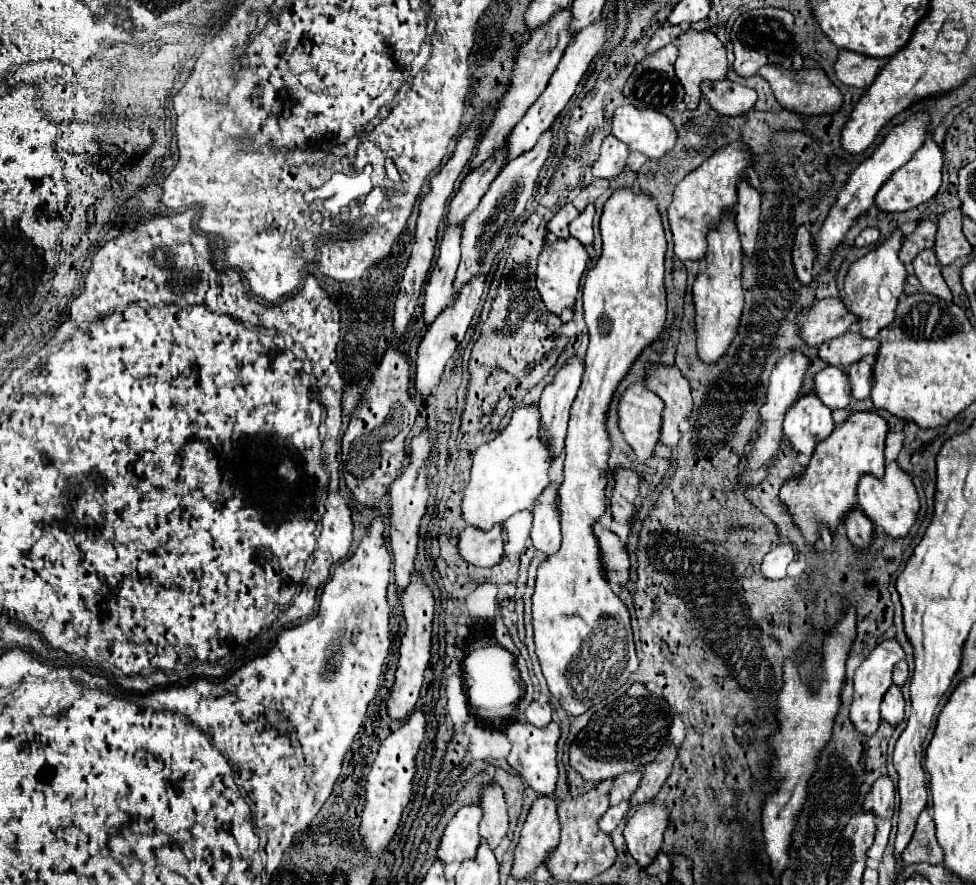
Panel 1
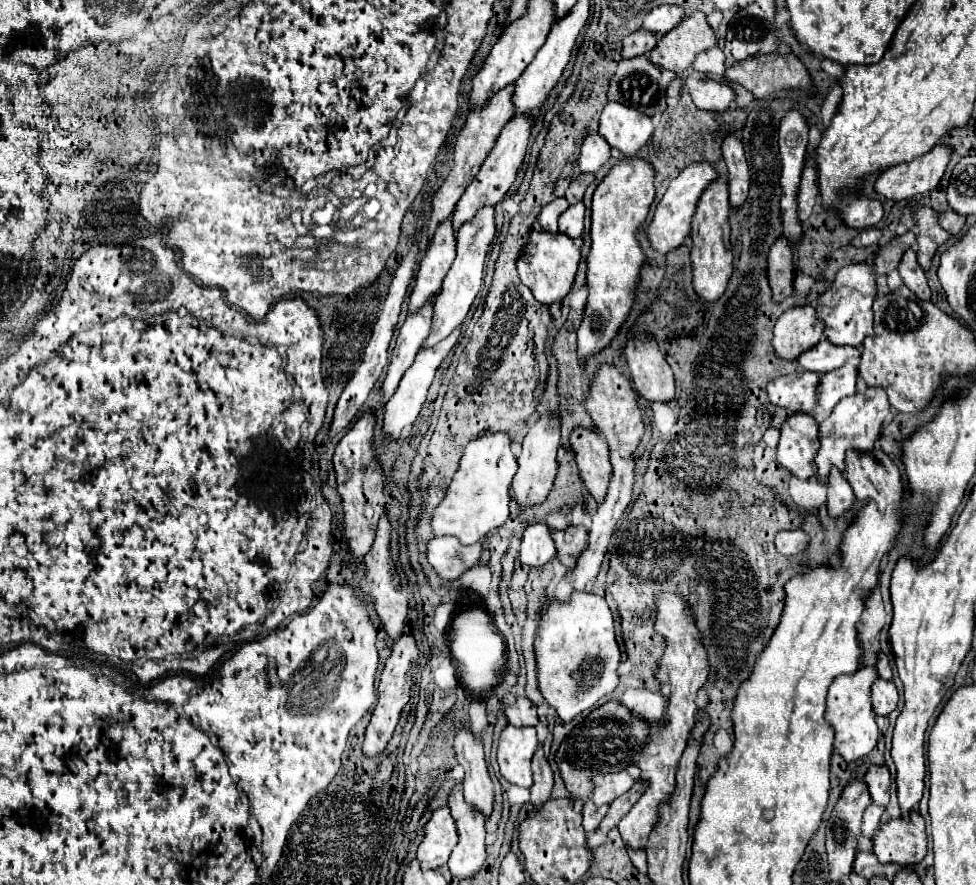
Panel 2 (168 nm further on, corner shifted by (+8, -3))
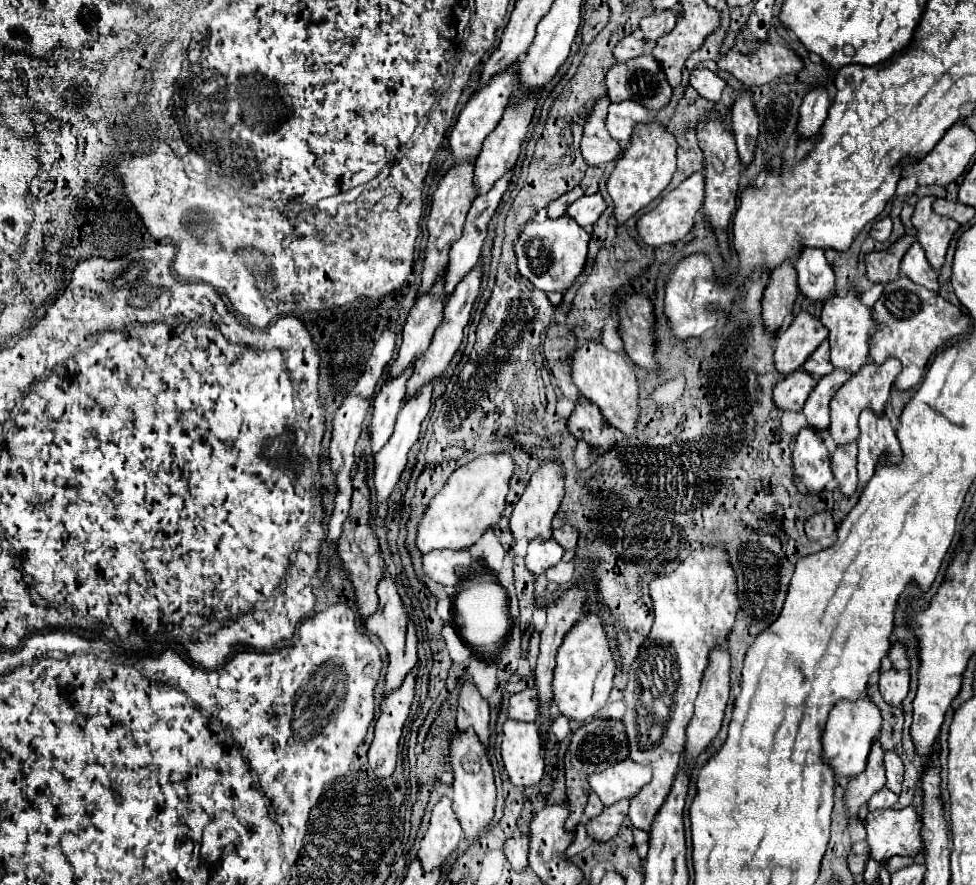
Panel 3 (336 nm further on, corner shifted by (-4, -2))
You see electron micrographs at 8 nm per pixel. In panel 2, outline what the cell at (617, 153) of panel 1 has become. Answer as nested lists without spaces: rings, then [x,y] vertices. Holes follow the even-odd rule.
[[[597,132],[589,134],[579,152],[581,172],[597,172],[611,158],[611,146]]]

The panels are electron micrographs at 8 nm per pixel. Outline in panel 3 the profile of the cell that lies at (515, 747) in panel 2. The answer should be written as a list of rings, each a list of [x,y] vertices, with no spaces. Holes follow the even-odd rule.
[[[507,719],[503,725],[501,757],[513,785],[517,787],[537,785],[543,777],[545,767],[539,727],[535,723]]]

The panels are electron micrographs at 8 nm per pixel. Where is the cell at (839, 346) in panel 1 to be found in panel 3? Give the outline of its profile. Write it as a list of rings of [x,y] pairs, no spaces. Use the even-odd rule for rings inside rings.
[[[825,339],[825,341],[817,347],[817,351],[805,361],[803,369],[805,369],[807,373],[813,373],[815,379],[821,379],[823,375],[831,373],[831,371],[833,371],[833,365],[831,365],[831,361],[827,359],[827,353],[829,353],[829,345],[827,345],[827,339]]]

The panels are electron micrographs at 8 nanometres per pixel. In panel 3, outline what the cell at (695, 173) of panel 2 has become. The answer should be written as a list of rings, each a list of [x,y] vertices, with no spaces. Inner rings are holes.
[[[693,173],[677,189],[673,189],[671,193],[667,193],[653,211],[647,211],[639,219],[637,231],[639,231],[641,239],[647,245],[661,247],[661,245],[667,245],[667,243],[675,243],[675,241],[681,241],[691,231],[693,217],[703,207],[703,181],[705,181],[703,173]]]

